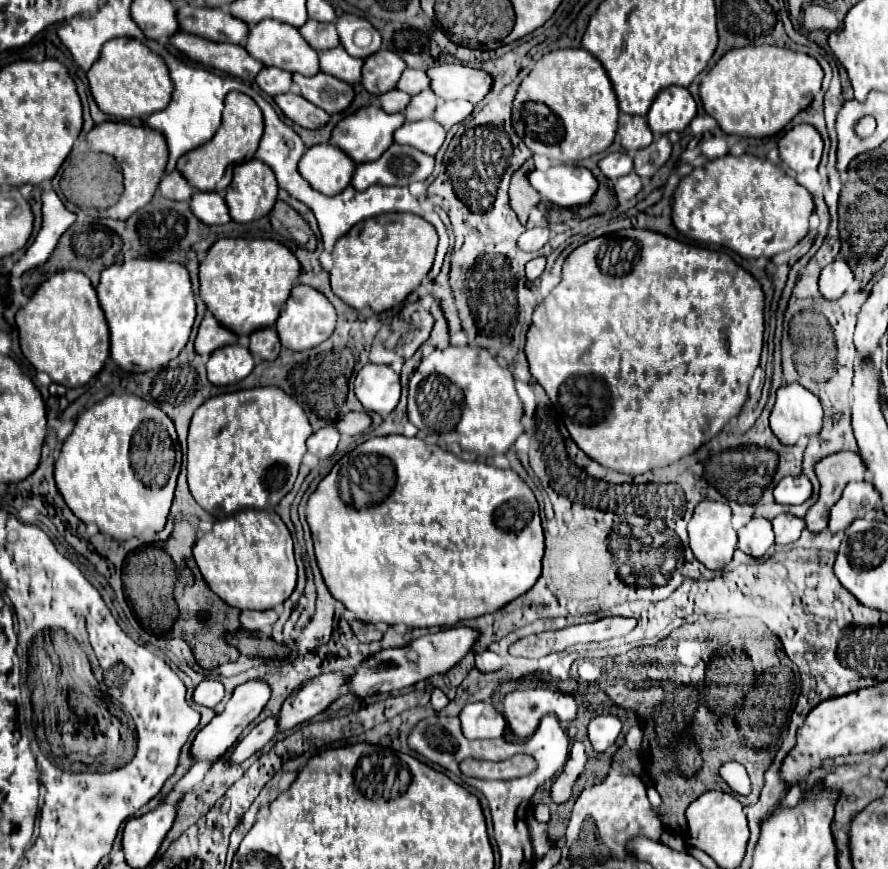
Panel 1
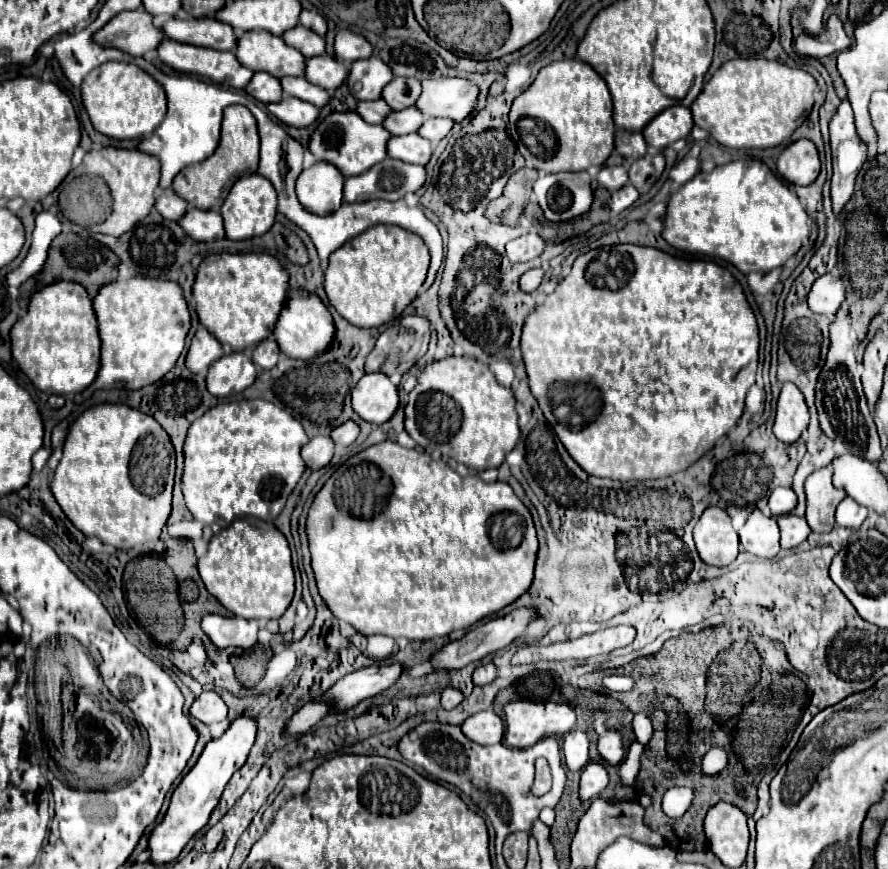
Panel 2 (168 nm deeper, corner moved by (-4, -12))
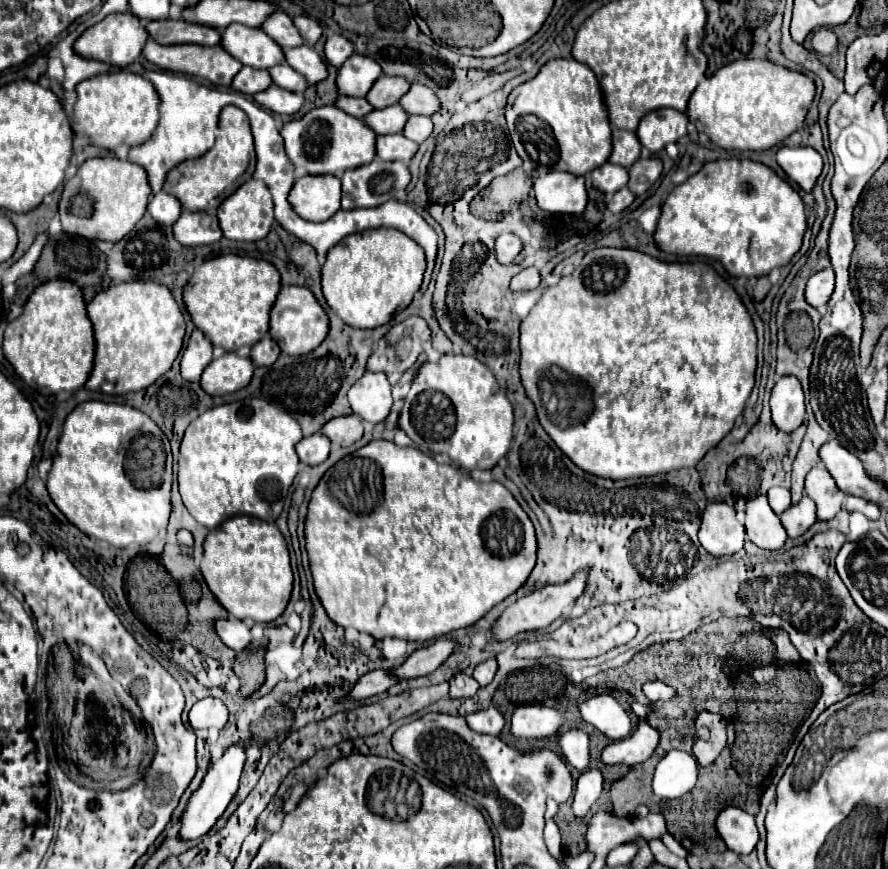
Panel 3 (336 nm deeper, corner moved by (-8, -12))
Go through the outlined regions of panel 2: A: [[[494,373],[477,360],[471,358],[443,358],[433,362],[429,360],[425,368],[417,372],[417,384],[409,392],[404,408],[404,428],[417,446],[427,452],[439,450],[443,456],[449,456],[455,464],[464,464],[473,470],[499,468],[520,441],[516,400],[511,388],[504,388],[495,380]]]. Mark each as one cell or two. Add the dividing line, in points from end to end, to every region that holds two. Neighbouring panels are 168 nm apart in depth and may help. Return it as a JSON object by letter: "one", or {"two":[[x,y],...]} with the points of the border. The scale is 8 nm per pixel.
{"A":"one"}

